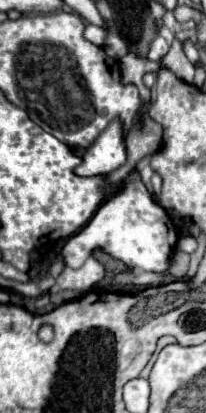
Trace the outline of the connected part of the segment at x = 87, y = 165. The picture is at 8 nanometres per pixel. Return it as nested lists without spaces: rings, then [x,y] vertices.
[[[114,119],[86,149],[82,163],[74,169],[78,177],[108,175],[126,161],[126,135],[120,119]]]

